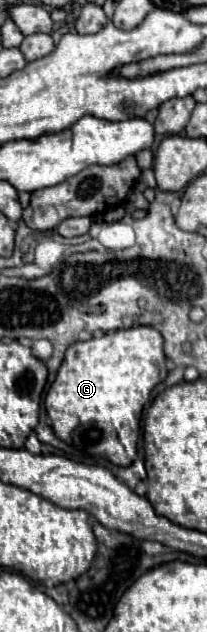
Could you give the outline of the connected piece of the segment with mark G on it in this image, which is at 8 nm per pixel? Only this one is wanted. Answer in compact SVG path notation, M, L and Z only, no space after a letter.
M141 325L131 329L117 329L113 333L103 333L101 337L69 345L69 349L65 351L63 365L59 367L57 379L45 397L45 409L55 435L67 445L73 445L89 455L105 457L121 467L131 465L137 457L137 439L141 431L139 421L143 407L149 401L153 387L167 377L163 343L163 335L155 327Z

